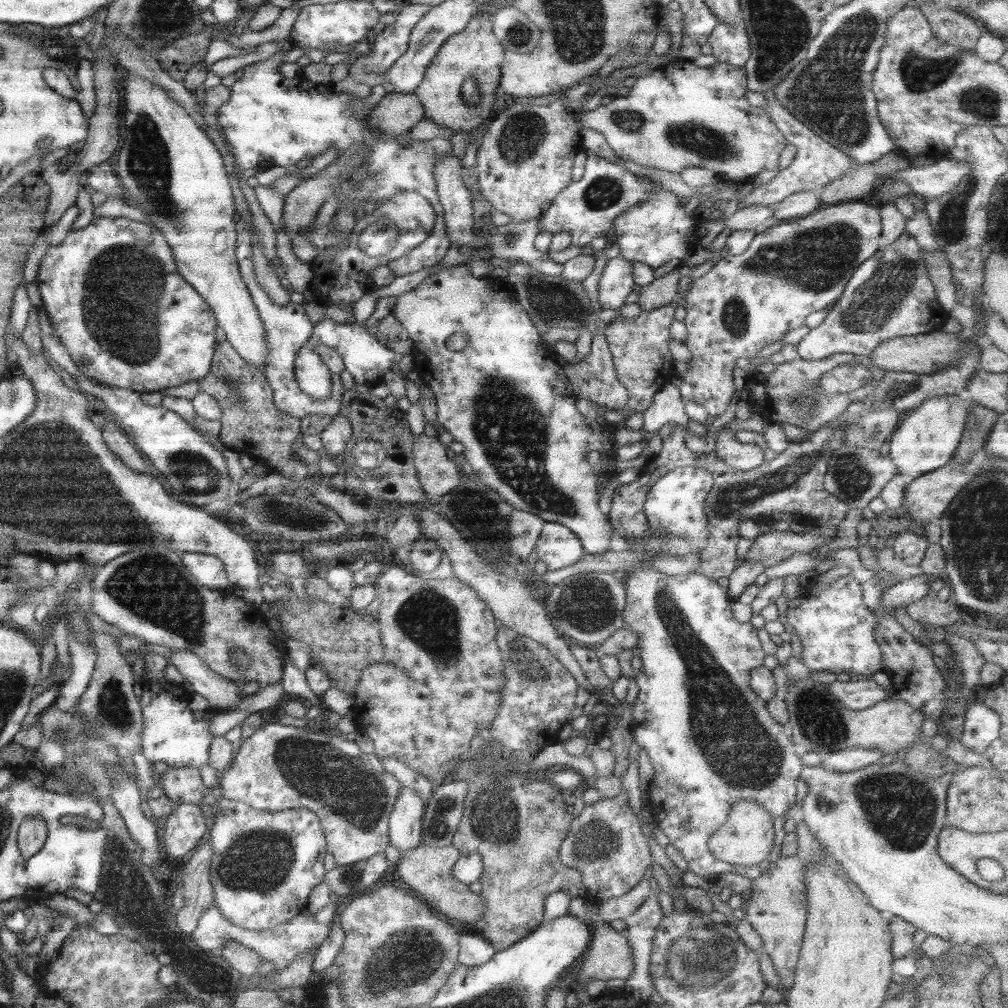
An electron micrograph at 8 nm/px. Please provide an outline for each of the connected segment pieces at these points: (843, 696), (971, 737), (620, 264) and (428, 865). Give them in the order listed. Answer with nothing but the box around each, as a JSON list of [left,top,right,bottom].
[[826,679,886,710],[958,702,1000,756],[597,256,634,309],[395,844,483,923]]

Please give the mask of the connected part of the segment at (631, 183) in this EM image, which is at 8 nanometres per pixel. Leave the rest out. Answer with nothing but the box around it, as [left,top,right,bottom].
[538,150,651,249]

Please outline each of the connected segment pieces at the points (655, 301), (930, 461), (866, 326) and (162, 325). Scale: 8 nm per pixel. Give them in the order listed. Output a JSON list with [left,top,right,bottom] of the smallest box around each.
[[637,267,680,311],[888,394,973,478],[794,232,943,361],[34,218,217,394]]

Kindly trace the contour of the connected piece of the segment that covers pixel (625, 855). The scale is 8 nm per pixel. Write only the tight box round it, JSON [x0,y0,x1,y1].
[557,790,651,904]

